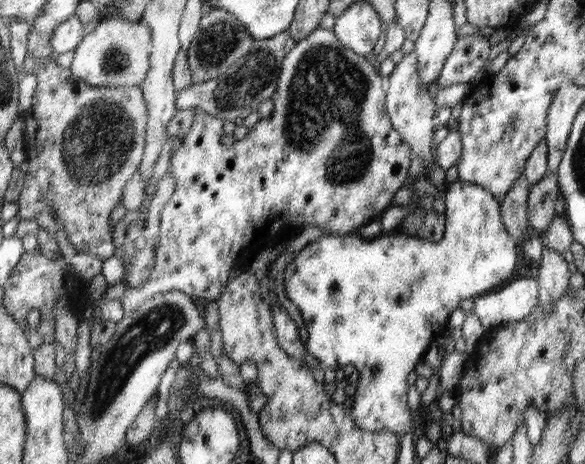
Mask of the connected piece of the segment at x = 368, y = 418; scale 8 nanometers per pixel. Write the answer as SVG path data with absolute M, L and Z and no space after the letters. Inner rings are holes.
M456 179L447 185L441 200L444 200L445 203L445 212L443 213L445 217L445 232L438 243L430 245L430 240L423 237L402 237L402 239L398 239L398 237L383 237L383 235L378 235L371 239L363 238L362 236L350 236L349 234L344 234L343 236L320 236L318 240L310 242L307 246L303 247L284 270L284 291L288 299L298 307L302 314L302 319L306 324L308 337L305 345L308 353L320 361L320 366L324 369L330 368L337 371L346 365L354 365L354 368L360 372L359 381L356 391L353 393L354 397L350 406L351 417L356 422L356 425L359 425L364 430L392 432L400 436L410 433L412 419L410 419L410 407L406 403L408 375L410 375L410 371L414 371L414 365L422 359L422 355L430 347L432 339L438 337L438 335L444 338L449 332L447 323L454 309L458 309L459 306L465 306L476 295L486 294L488 291L493 291L499 285L507 283L507 280L512 277L514 269L516 269L516 261L518 261L518 253L516 251L519 247L513 243L511 235L504 229L498 199L483 187Z

